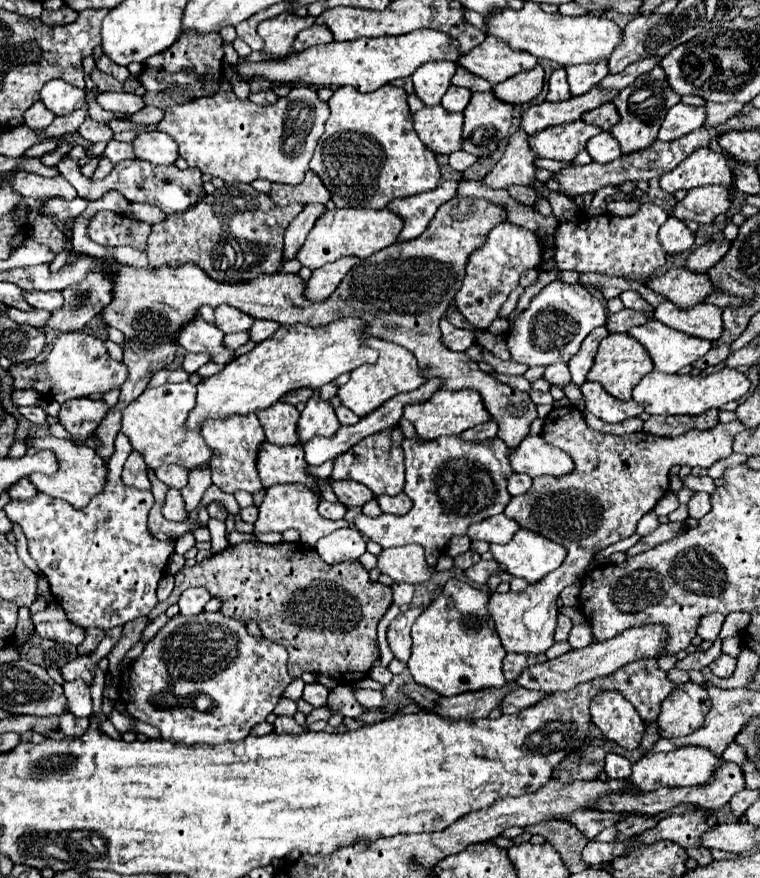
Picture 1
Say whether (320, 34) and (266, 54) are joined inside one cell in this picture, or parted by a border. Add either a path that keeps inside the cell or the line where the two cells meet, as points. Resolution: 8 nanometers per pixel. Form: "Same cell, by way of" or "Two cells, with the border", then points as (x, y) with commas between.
Two cells, with the border (293, 51), (293, 45), (295, 44), (296, 38), (299, 36), (299, 33), (301, 31), (304, 31), (306, 28), (313, 26), (316, 23)

